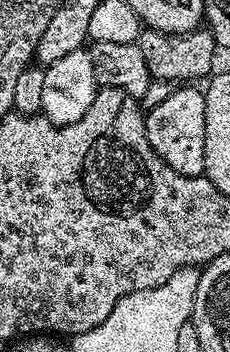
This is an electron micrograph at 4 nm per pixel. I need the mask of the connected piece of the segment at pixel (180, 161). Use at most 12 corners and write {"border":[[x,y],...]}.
{"border":[[184,84],[147,111],[150,144],[186,176],[206,160],[203,89]]}

